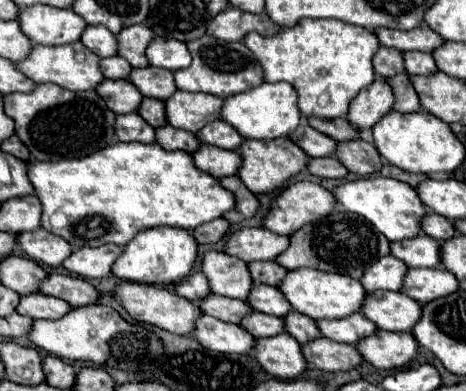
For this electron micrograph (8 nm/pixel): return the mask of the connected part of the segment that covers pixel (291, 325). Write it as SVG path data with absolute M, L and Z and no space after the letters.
M289 312L285 318L285 328L287 332L299 342L299 344L307 344L315 338L319 338L319 332L315 328L315 322L309 316L301 316L299 312Z

